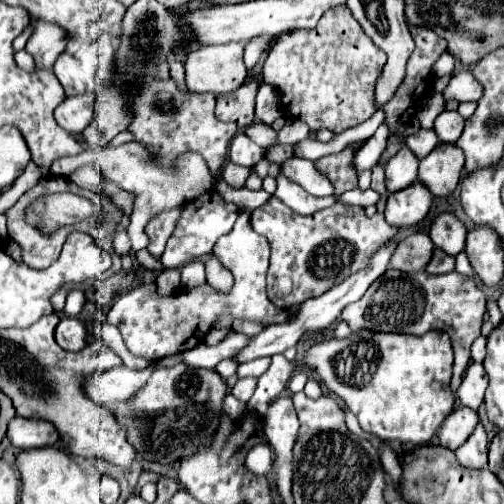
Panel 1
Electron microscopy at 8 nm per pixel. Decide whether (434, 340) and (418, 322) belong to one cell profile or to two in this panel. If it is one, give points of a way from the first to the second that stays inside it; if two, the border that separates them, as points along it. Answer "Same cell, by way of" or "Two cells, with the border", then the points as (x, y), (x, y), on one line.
Two cells, with the border (380, 332), (397, 332), (423, 336), (431, 330), (445, 331), (451, 338), (451, 345), (454, 349), (452, 376)

